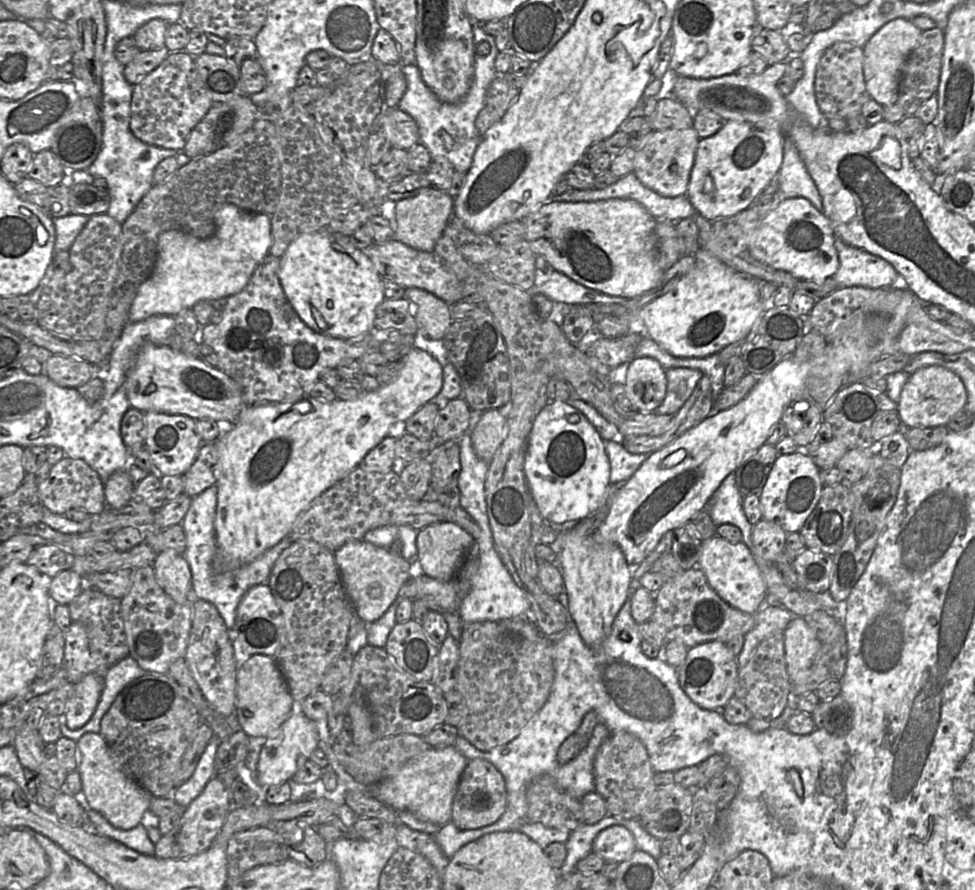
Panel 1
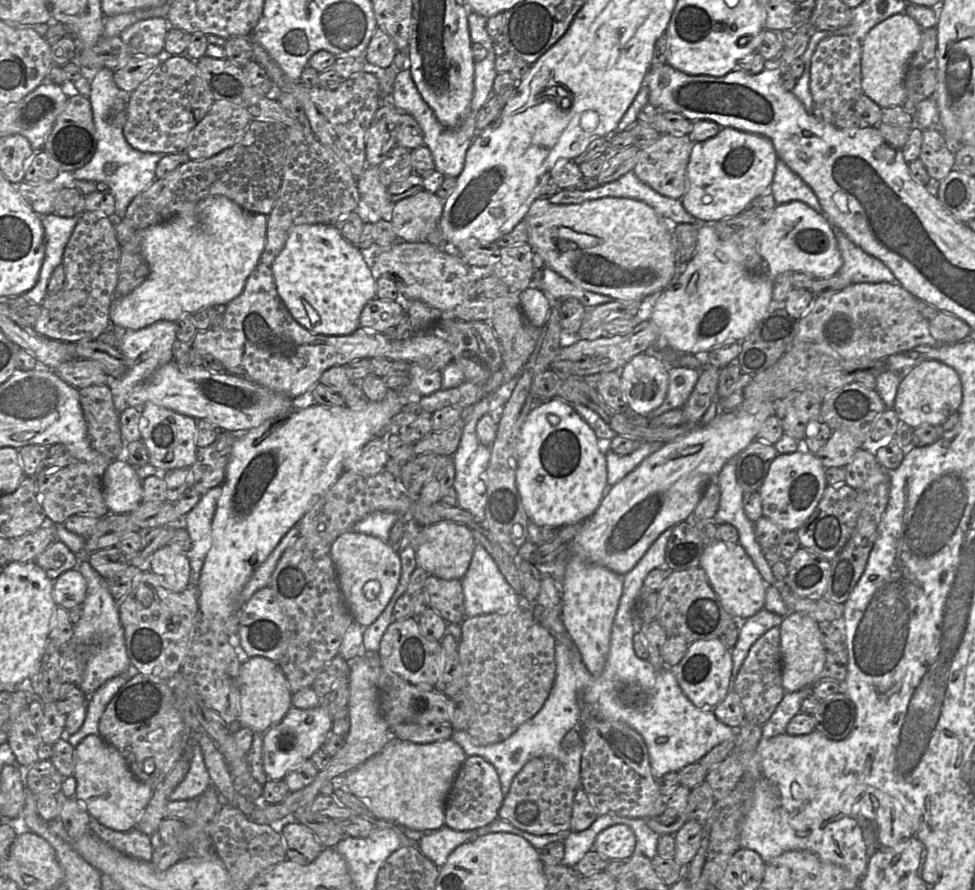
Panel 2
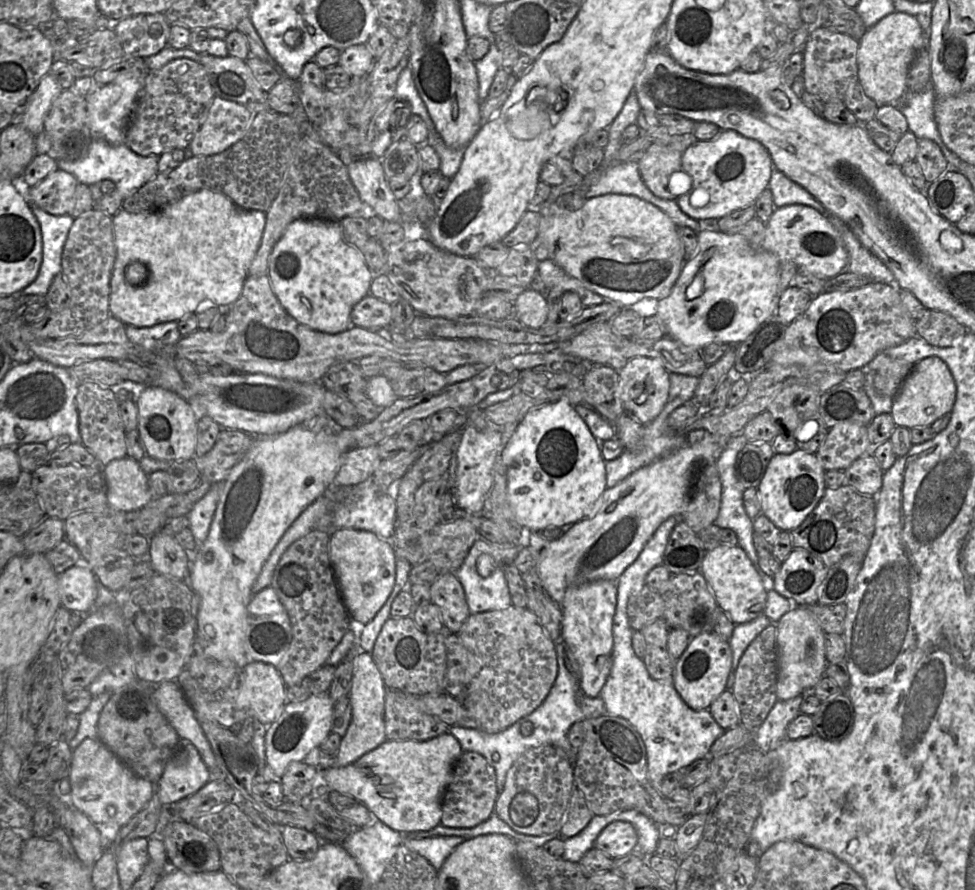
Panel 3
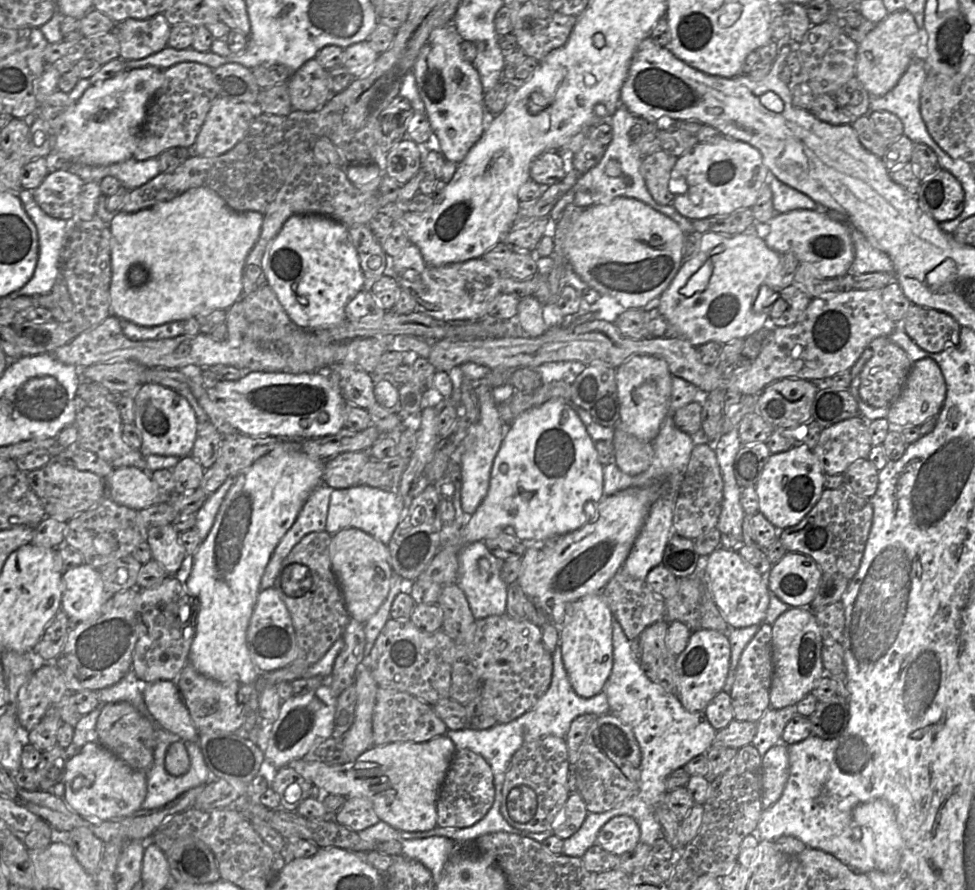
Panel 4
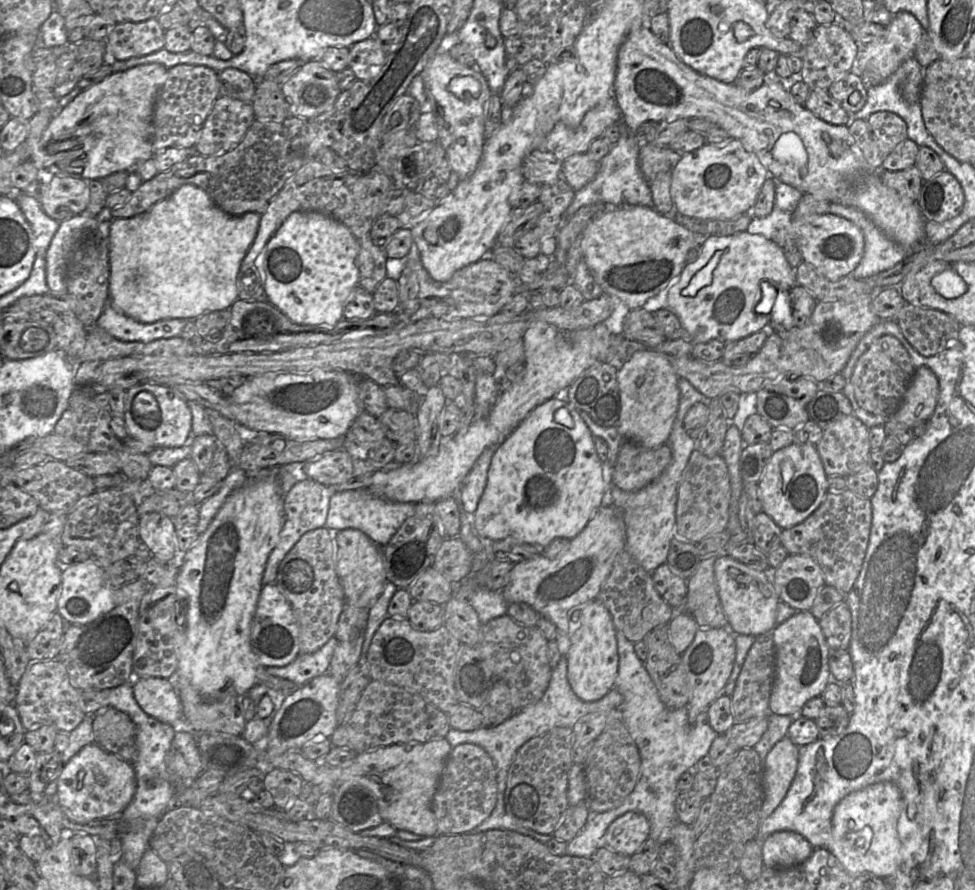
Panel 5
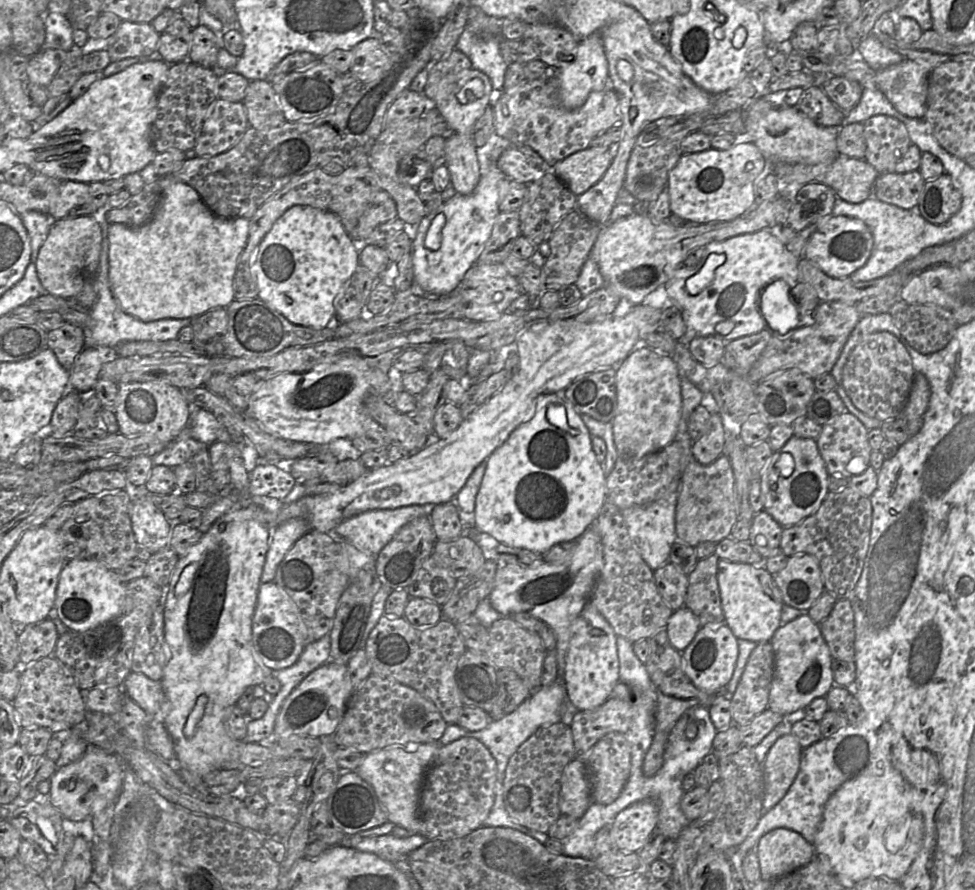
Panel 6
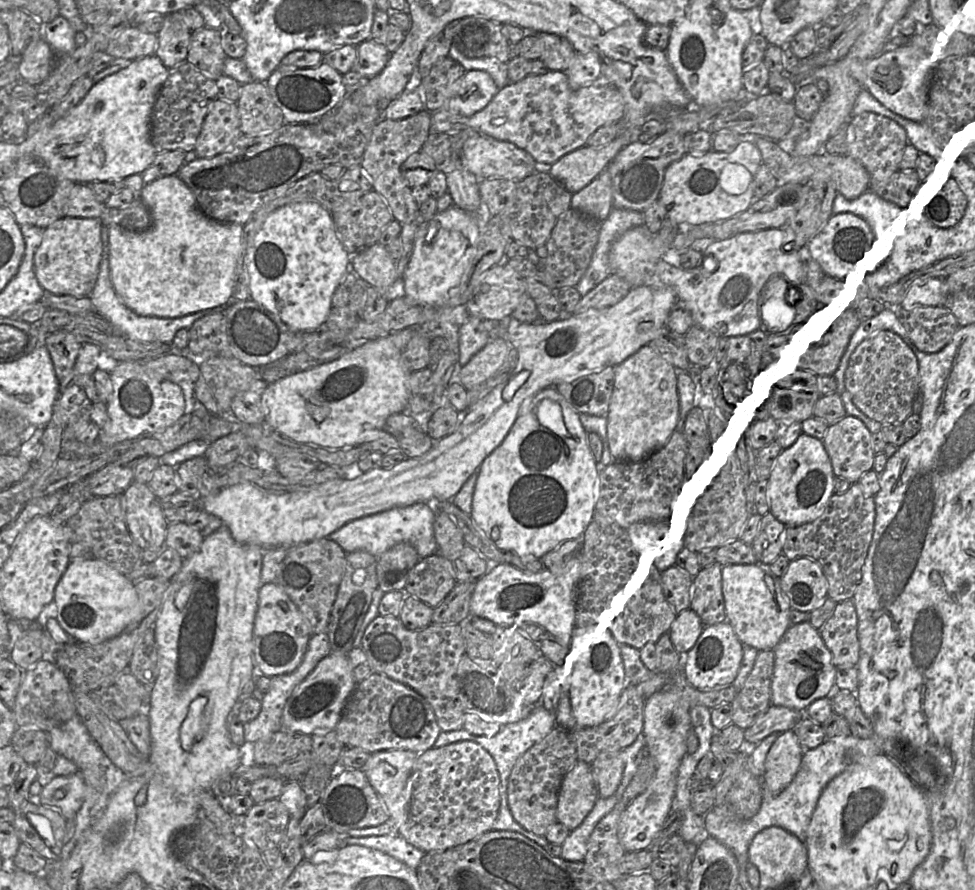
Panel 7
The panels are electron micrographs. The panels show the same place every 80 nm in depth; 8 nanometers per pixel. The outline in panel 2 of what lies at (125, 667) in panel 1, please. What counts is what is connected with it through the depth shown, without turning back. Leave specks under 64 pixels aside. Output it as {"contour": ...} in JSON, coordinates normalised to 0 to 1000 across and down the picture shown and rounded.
{"contour":[[[133,745],[133,749],[130,754],[110,764],[92,781],[92,783],[89,783],[88,804],[82,819],[74,826],[65,821],[63,828],[69,831],[74,838],[78,839],[89,826],[101,826],[102,810],[111,790],[122,774],[139,757],[144,756],[142,756]]]}

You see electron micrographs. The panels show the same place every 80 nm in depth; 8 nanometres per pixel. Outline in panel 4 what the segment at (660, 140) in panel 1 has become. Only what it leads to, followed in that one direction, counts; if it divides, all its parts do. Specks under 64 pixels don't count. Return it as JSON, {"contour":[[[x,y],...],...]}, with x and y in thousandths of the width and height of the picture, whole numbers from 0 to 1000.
{"contour":[[[677,169],[658,180],[657,194],[670,224],[677,230],[689,230],[692,219],[687,215],[688,193],[694,176]]]}

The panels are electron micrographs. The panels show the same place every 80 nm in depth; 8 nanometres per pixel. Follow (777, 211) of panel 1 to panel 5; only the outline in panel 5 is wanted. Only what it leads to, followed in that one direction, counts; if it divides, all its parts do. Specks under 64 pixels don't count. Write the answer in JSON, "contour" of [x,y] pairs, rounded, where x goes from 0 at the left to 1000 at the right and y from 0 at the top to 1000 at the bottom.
{"contour":[[[850,239],[819,247],[811,246],[811,251],[799,256],[793,264],[793,271],[802,280],[808,269],[815,271],[825,294],[832,297],[852,316],[871,309],[882,296],[886,283],[884,260],[872,248]]]}

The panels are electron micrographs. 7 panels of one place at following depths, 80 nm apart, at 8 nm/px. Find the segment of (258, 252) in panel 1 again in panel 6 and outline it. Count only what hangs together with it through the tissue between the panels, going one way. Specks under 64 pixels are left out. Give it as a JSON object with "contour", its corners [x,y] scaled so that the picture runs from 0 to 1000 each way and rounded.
{"contour":[[[177,196],[165,198],[163,208],[165,222],[151,251],[143,255],[112,253],[112,316],[121,345],[141,355],[138,360],[202,357],[218,347],[233,346],[241,336],[240,311],[245,288],[254,271],[256,246],[222,242],[201,212]]]}

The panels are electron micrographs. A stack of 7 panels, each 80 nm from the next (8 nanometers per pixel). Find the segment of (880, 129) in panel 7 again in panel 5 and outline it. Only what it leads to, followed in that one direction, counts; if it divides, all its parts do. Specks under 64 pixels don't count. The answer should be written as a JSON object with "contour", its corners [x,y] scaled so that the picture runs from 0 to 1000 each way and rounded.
{"contour":[[[903,125],[888,135],[893,155],[897,161],[905,182],[925,158],[930,156],[930,140],[920,128]]]}

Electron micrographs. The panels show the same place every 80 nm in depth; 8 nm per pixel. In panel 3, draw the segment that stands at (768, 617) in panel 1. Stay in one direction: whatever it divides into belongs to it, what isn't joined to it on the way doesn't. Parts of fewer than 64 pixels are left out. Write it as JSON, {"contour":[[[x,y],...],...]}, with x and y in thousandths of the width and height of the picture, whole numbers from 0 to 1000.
{"contour":[[[784,690],[768,699],[754,701],[752,712],[747,720],[751,731],[751,747],[745,766],[745,775],[750,775],[752,772],[755,753],[763,731],[775,715],[790,701],[792,701],[791,697]]]}

